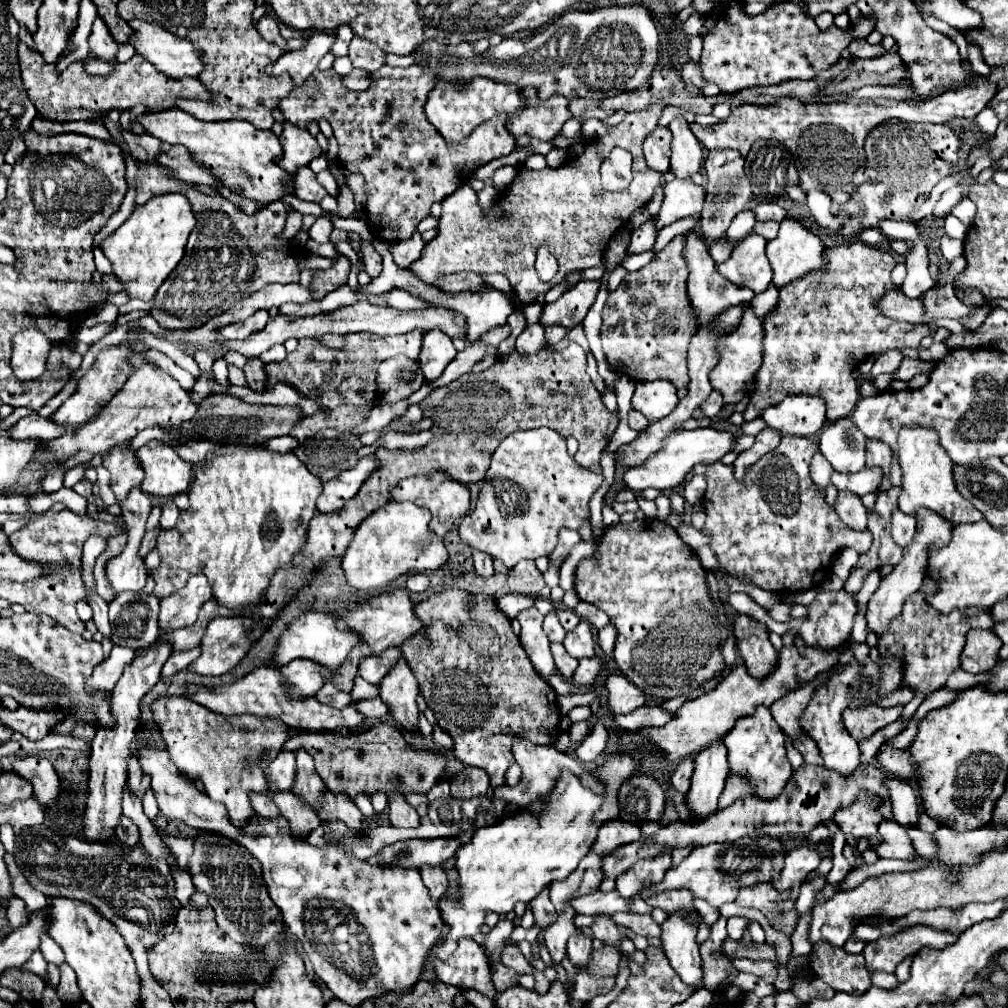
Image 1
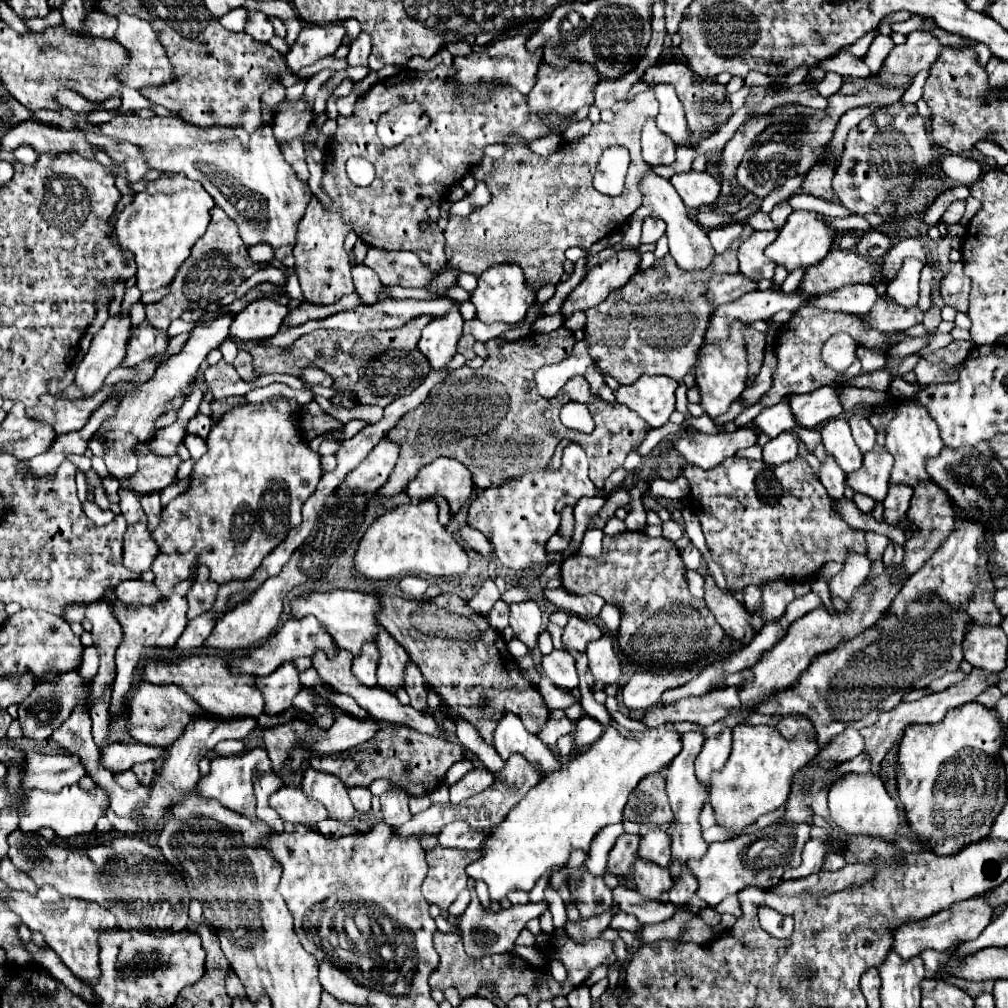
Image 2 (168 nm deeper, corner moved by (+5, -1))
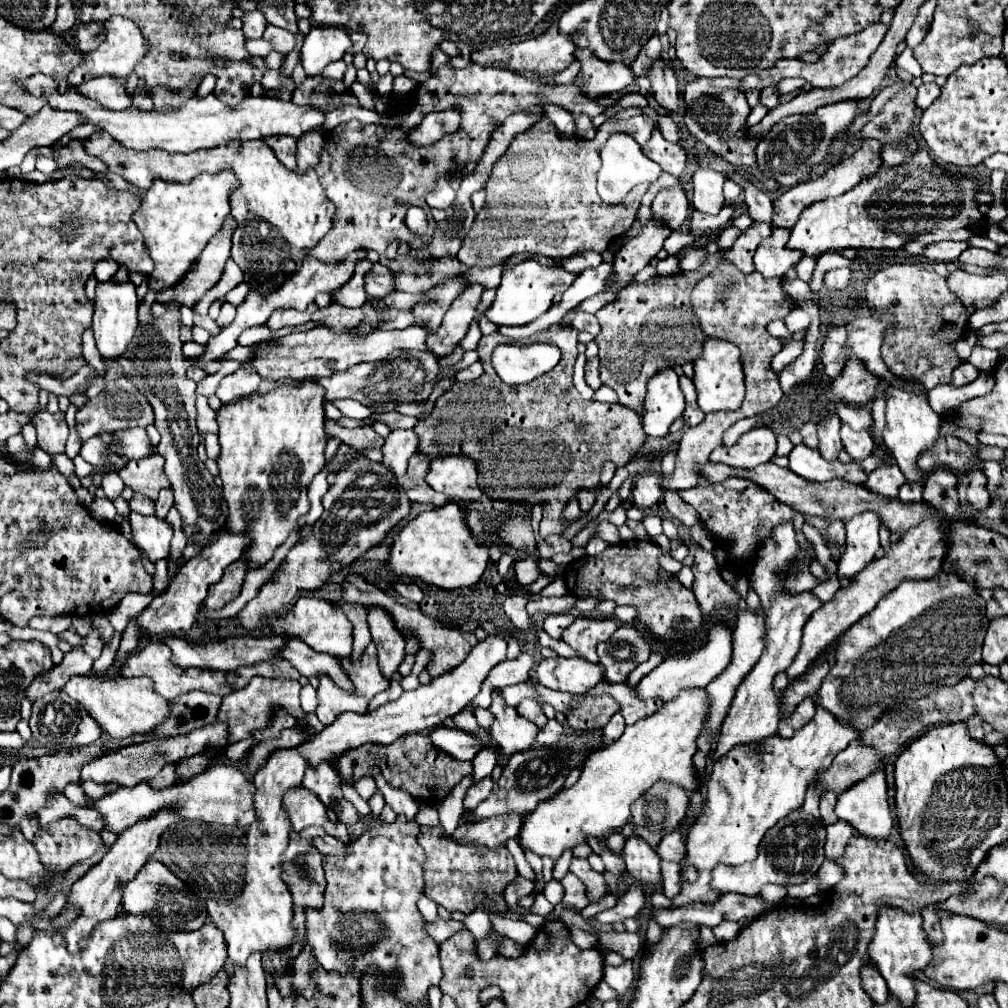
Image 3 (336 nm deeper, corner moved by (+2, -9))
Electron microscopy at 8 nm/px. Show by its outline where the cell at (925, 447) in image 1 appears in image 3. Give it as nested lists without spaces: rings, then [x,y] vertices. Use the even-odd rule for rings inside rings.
[[[892,385],[886,387],[886,427],[882,431],[882,437],[890,455],[894,457],[896,465],[902,469],[908,481],[924,477],[924,473],[916,469],[916,459],[924,449],[930,449],[936,443],[938,433],[940,433],[940,415],[934,413],[924,393],[906,391],[902,387]]]

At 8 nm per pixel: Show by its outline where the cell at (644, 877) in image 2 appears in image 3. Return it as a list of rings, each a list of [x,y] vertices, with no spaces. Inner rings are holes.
[[[630,835],[624,847],[624,861],[628,873],[640,883],[658,885],[662,881],[660,875],[660,859],[658,853],[638,835]]]

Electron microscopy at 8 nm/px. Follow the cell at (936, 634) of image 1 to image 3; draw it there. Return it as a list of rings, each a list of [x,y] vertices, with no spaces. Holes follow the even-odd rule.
[[[982,469],[970,471],[970,475],[962,475],[958,483],[958,493],[960,493],[960,505],[974,505],[976,509],[984,509],[990,503],[990,493],[986,489],[986,475]]]

